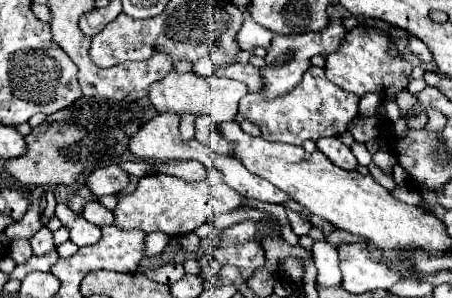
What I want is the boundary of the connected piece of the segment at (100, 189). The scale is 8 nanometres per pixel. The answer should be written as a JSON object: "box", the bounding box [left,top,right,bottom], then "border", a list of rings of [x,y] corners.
{"box":[86,165,130,197],"border":[[[110,165],[110,167],[100,167],[92,171],[86,183],[92,189],[92,193],[96,193],[98,197],[118,195],[130,185],[130,175],[120,165]]]}

